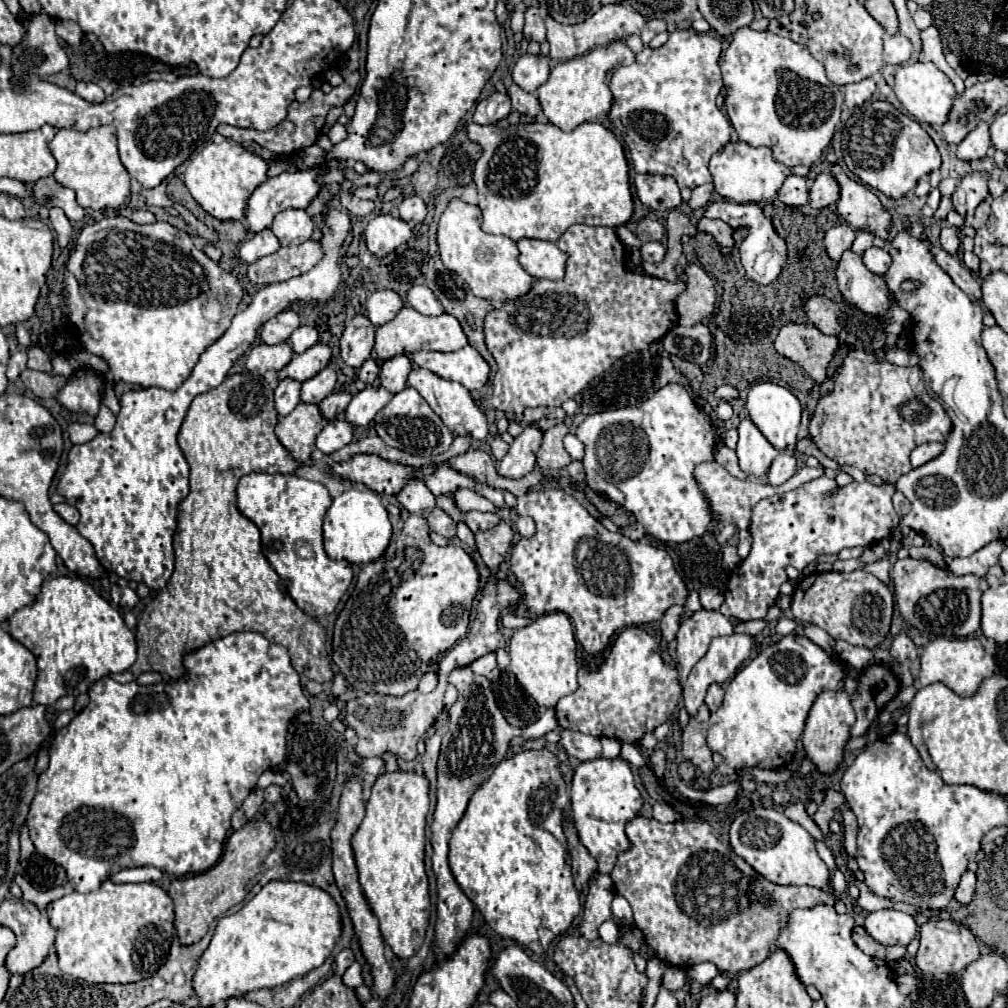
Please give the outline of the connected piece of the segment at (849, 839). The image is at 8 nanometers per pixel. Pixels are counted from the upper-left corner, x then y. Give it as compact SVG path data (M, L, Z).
M848 805L842 807L842 817L844 817L844 847L848 851L850 857L856 857L856 817L854 813L848 809Z

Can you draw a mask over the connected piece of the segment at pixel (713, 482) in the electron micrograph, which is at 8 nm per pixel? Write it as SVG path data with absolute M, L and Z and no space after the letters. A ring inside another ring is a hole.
M710 461L710 463L702 463L694 469L694 479L698 481L704 497L708 499L710 503L710 511L714 515L716 521L720 523L734 523L738 529L748 529L750 525L750 515L752 515L752 507L760 501L760 499L766 499L766 497L772 497L776 493L786 493L790 489L796 489L800 487L802 483L806 481L812 481L816 477L822 475L822 467L818 469L812 469L812 467L802 467L794 477L790 477L784 485L780 487L774 487L774 485L768 485L764 481L750 481L750 479L736 479L732 477L720 463L716 461Z

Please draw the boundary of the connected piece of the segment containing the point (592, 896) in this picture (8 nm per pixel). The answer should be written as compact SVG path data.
M596 875L590 881L590 889L584 903L584 919L580 921L580 933L588 941L598 939L598 927L606 919L612 919L612 911L610 911L610 903L614 897L612 885L614 883L608 875Z

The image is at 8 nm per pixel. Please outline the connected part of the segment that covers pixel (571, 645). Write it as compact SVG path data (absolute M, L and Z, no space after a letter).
M550 613L538 617L532 625L516 629L510 641L510 669L524 691L542 707L554 707L560 697L578 689L576 671L576 639L574 629L564 613Z

